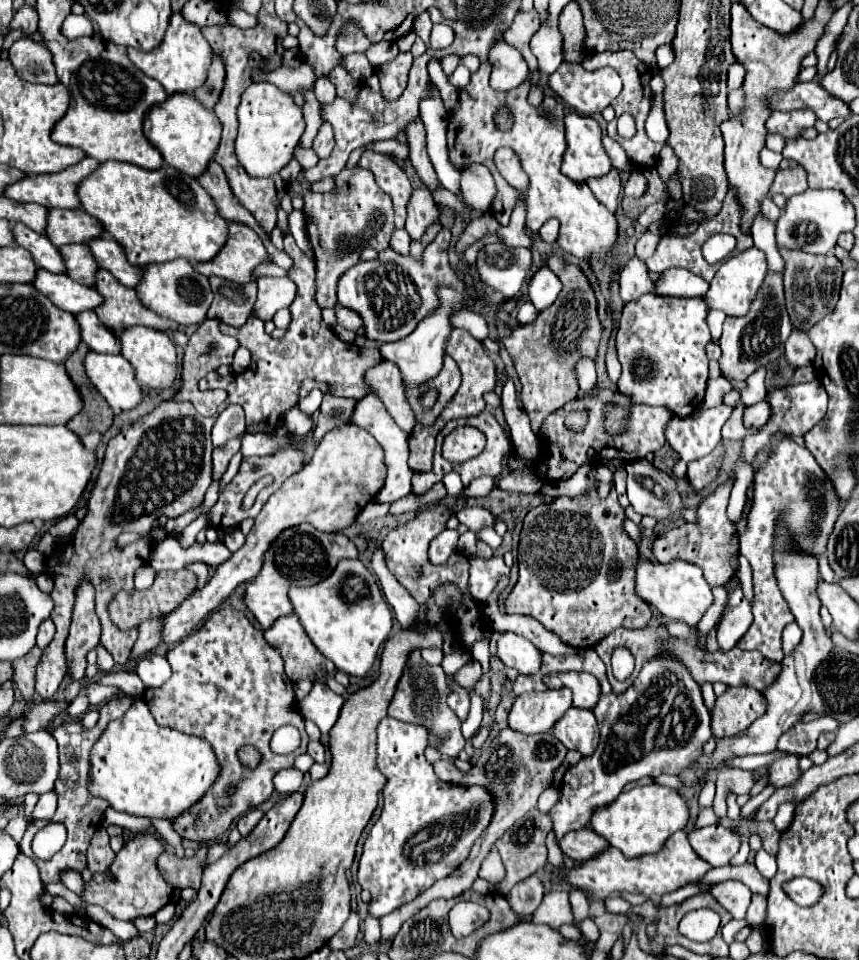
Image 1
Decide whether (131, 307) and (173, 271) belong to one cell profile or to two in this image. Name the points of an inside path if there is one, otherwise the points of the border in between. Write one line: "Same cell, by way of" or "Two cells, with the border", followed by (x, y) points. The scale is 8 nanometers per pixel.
Two cells, with the border (136, 289), (142, 304), (146, 308), (155, 312), (158, 316), (163, 316), (177, 322), (181, 329)

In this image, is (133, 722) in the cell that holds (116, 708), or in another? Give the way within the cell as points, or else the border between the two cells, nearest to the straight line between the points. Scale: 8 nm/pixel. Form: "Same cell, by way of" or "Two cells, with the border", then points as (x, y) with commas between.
Two cells, with the border (89, 788), (92, 748), (95, 747), (100, 736), (103, 736), (106, 728), (114, 720), (123, 719), (128, 708), (135, 702), (135, 699)

